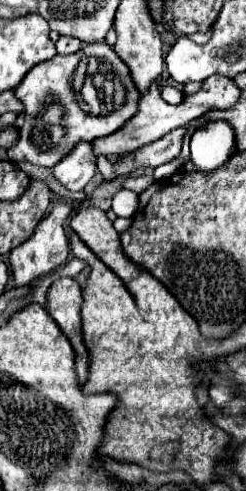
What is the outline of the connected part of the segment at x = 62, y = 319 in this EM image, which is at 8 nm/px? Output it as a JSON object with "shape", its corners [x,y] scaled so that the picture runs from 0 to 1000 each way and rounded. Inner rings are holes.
{"shape":[[[236,566],[195,591],[187,631],[293,697],[309,717],[317,770],[325,778],[350,778],[366,758],[366,725],[333,688],[333,648],[325,648],[333,615],[341,615],[333,582],[301,566]]]}

